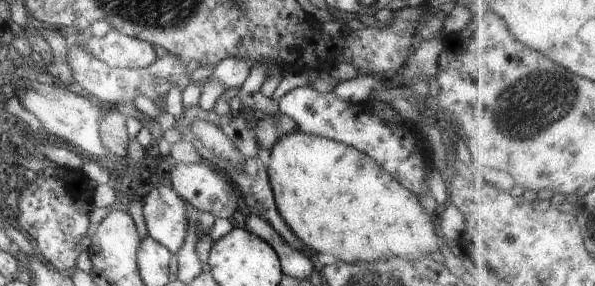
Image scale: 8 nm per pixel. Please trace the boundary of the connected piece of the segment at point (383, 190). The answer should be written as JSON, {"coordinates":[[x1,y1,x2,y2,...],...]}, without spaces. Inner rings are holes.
{"coordinates":[[297,130,271,147,267,174,281,218,307,249,315,253,319,251,317,255,331,253,335,262,341,263,377,261,391,255,407,261,419,261,445,246,438,232,436,216,425,211,418,196,402,187,355,147]]}

